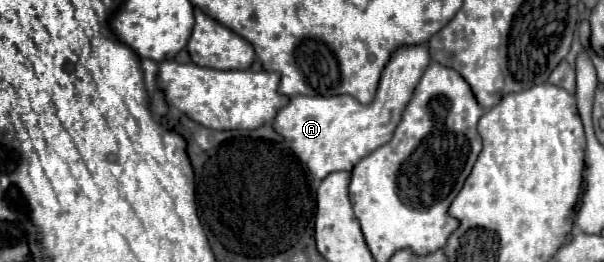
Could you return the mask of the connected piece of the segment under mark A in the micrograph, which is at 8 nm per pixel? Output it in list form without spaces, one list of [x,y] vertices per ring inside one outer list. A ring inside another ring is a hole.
[[[425,45],[397,47],[381,73],[371,103],[363,105],[351,95],[295,95],[291,97],[291,103],[277,113],[273,127],[287,139],[293,153],[307,165],[313,177],[323,179],[333,171],[351,171],[363,157],[391,141],[391,135],[395,133],[395,127],[399,125],[401,115],[429,63],[431,57]]]

